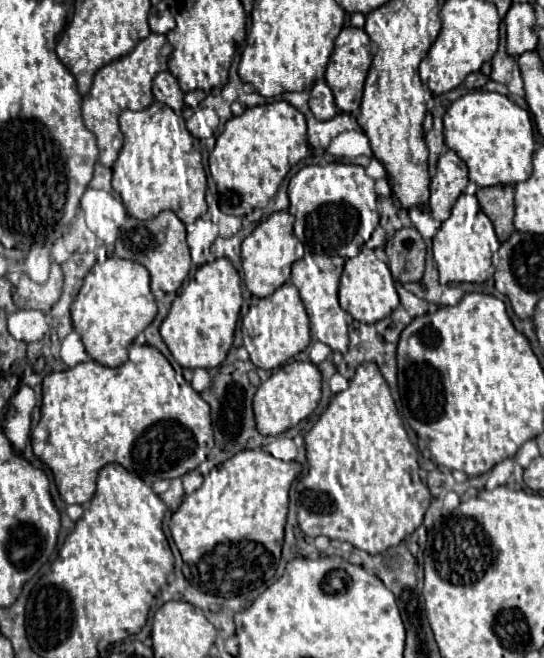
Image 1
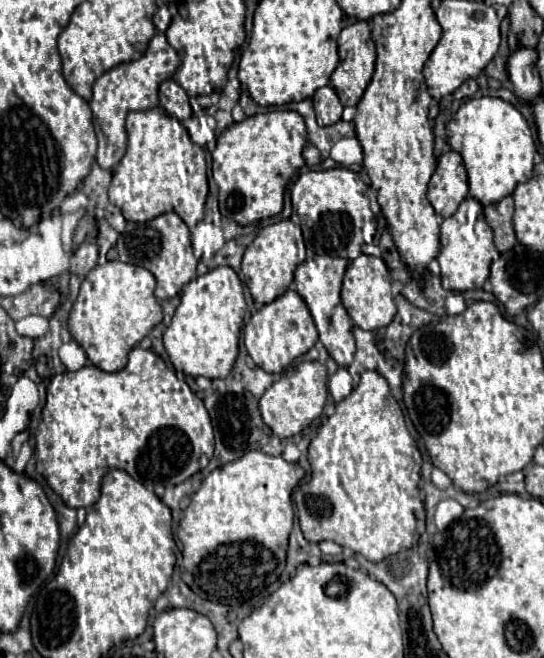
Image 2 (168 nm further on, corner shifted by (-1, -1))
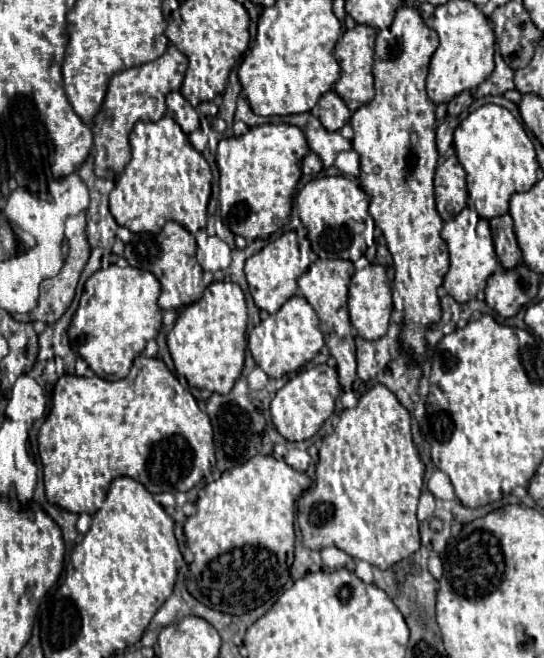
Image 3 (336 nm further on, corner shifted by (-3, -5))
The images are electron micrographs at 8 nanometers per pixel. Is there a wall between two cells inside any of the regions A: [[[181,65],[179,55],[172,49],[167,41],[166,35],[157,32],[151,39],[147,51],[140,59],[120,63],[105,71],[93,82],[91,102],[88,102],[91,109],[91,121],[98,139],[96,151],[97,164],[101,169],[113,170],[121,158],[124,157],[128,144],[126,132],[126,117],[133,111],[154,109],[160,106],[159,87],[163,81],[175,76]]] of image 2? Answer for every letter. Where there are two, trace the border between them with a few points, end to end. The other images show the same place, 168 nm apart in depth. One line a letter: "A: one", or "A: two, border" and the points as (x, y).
A: one

